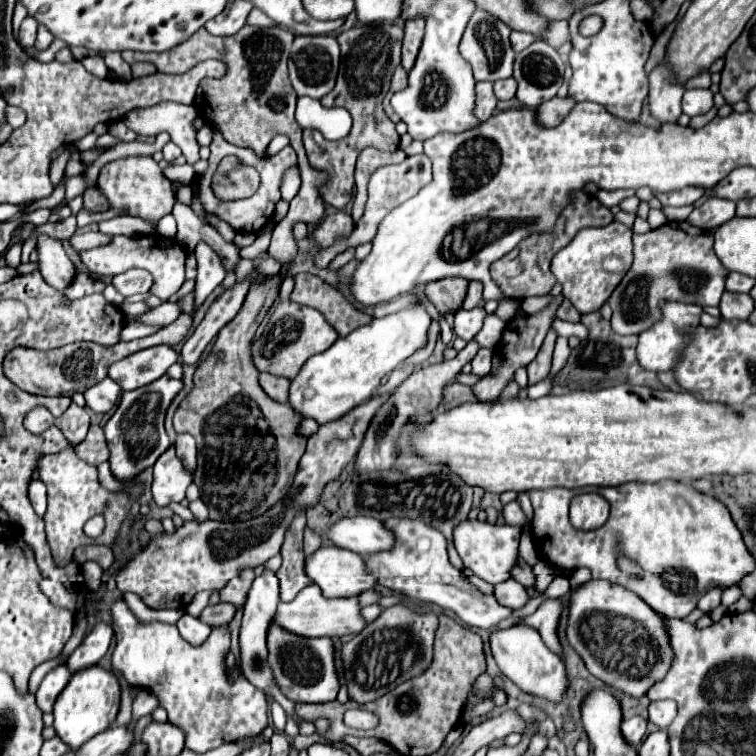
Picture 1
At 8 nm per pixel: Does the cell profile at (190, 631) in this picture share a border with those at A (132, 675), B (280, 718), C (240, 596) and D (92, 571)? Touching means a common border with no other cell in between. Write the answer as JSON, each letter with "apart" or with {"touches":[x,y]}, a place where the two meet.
{"A":{"touches":[187,640]},"B":"apart","C":"apart","D":"apart"}

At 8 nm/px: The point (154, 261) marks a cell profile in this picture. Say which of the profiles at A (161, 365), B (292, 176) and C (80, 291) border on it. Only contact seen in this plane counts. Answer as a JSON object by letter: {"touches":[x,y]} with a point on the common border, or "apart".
{"A":"apart","B":"apart","C":{"touches":[97,276]}}

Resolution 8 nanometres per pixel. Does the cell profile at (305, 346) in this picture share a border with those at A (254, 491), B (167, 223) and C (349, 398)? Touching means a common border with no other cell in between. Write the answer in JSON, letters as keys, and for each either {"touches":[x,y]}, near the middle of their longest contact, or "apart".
{"A":{"touches":[264,371]},"B":"apart","C":{"touches":[315,354]}}

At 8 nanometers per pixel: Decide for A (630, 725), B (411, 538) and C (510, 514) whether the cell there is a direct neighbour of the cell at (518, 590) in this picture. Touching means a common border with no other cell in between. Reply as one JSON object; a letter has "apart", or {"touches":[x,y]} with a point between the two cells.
{"A":"apart","B":{"touches":[500,603]},"C":"apart"}

